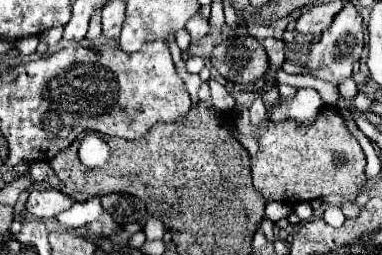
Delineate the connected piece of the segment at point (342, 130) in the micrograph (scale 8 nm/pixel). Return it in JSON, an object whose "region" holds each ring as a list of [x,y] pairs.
{"region":[[[322,108],[320,118],[310,126],[300,126],[300,124],[290,122],[290,120],[286,120],[286,122],[266,122],[266,126],[262,126],[260,132],[258,132],[258,146],[260,146],[260,150],[252,156],[252,178],[254,178],[256,190],[268,202],[278,200],[282,204],[296,206],[300,202],[312,202],[312,200],[322,198],[326,194],[358,192],[366,182],[364,152],[362,152],[358,140],[344,126],[344,120],[338,114],[338,110]]]}

